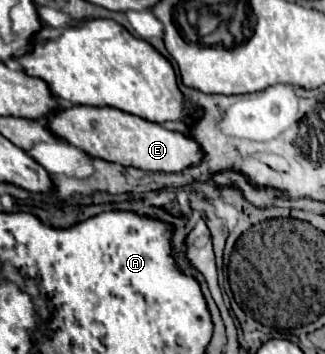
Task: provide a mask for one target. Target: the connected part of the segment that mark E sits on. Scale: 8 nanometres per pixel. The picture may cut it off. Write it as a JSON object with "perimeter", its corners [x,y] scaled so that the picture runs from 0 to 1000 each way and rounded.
{"perimeter":[[[286,299],[188,305],[145,345],[145,362],[169,384],[274,429],[292,446],[360,458],[378,469],[415,469],[452,486],[557,486],[569,475],[618,463],[631,446],[631,429],[600,390],[563,373],[514,367],[477,345],[372,316],[360,305],[286,305]]]}

